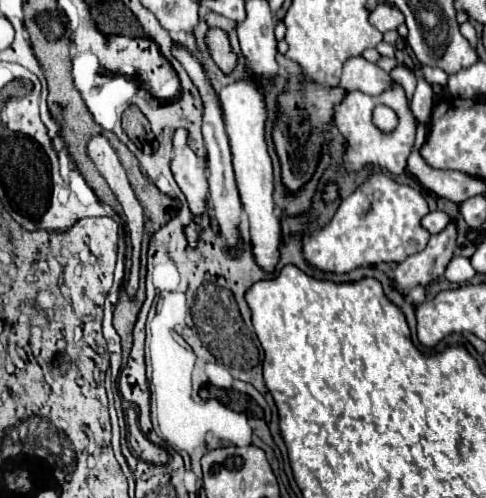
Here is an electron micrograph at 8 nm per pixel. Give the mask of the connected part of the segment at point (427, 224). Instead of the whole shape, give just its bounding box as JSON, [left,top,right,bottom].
[421,211,449,235]

